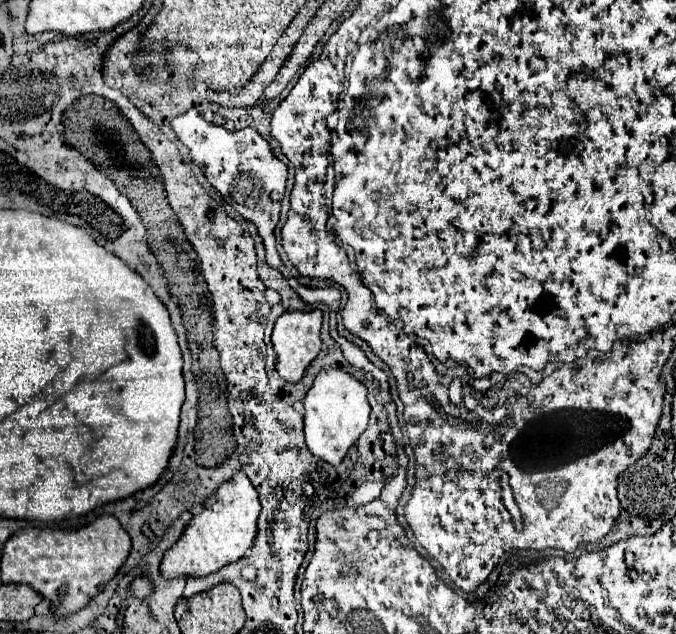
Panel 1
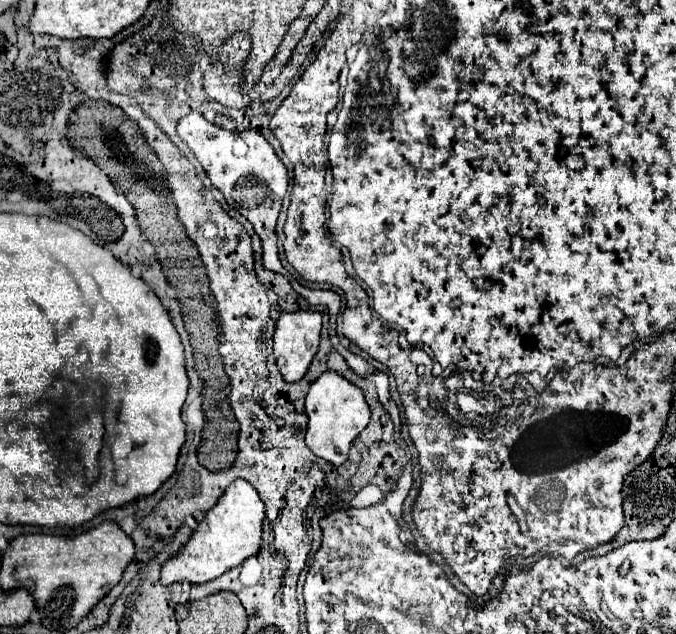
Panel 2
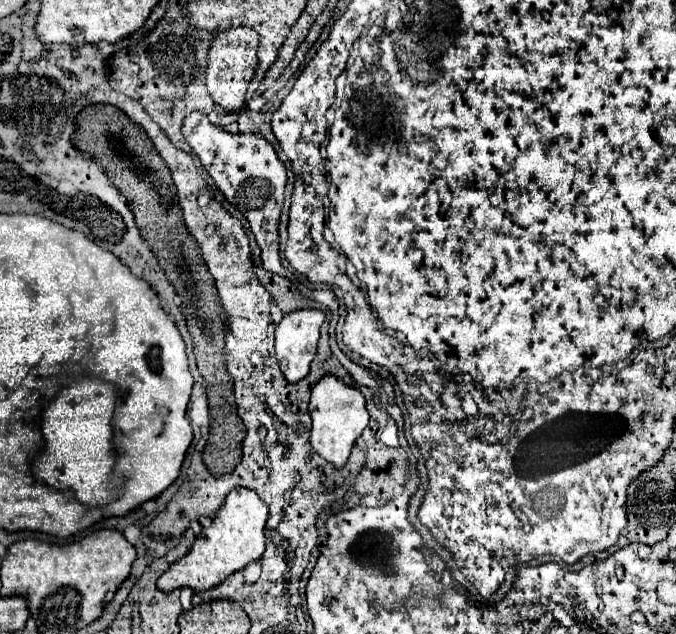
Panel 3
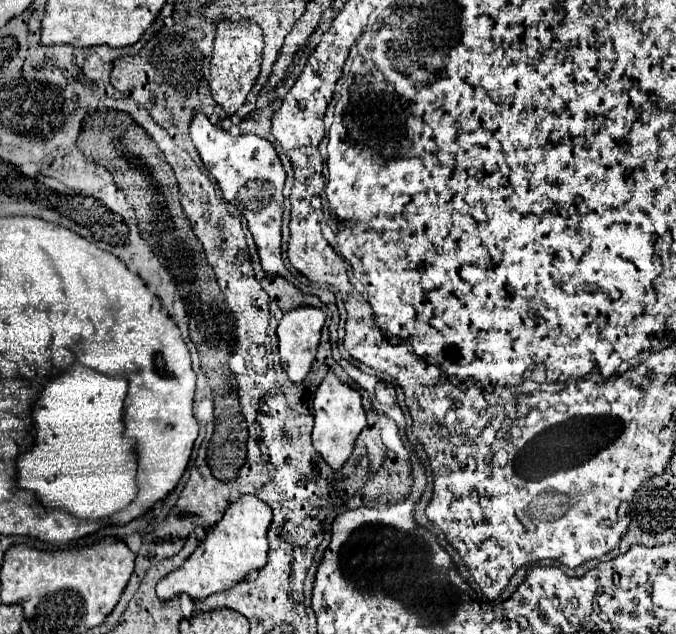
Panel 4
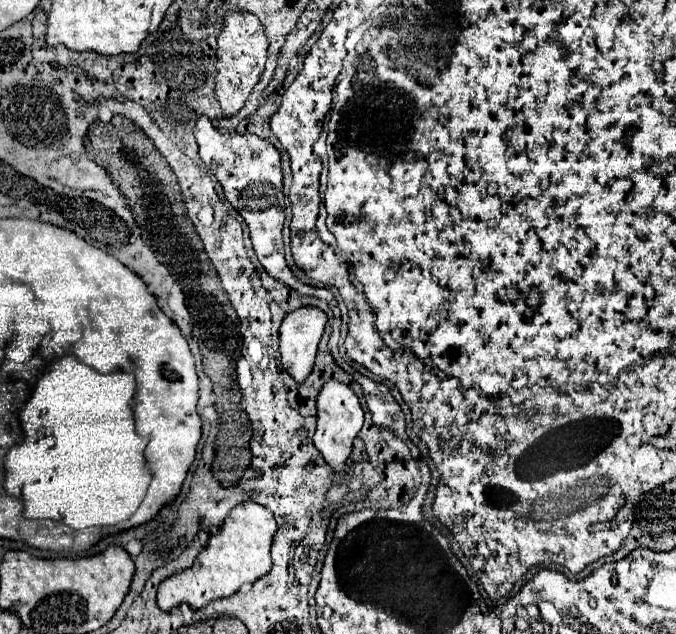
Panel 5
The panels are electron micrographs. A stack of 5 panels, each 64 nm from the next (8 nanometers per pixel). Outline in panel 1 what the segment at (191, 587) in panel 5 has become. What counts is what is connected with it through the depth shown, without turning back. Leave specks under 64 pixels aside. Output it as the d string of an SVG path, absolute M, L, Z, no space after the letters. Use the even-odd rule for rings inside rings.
M236 472L234 478L220 484L208 502L202 504L202 510L192 516L190 524L178 538L174 546L164 552L160 572L164 578L176 576L206 576L220 570L222 566L242 558L252 546L252 522L260 514L258 492L244 472Z

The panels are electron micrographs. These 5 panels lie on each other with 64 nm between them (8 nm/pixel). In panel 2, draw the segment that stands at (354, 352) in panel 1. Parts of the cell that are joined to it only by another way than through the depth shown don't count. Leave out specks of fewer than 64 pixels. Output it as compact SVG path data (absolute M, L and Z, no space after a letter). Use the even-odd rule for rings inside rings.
M332 340L332 344L334 344L334 348L344 356L344 360L348 362L348 366L350 366L358 376L370 376L370 374L374 372L374 368L372 368L362 356L350 352L346 346L342 346L340 340Z

